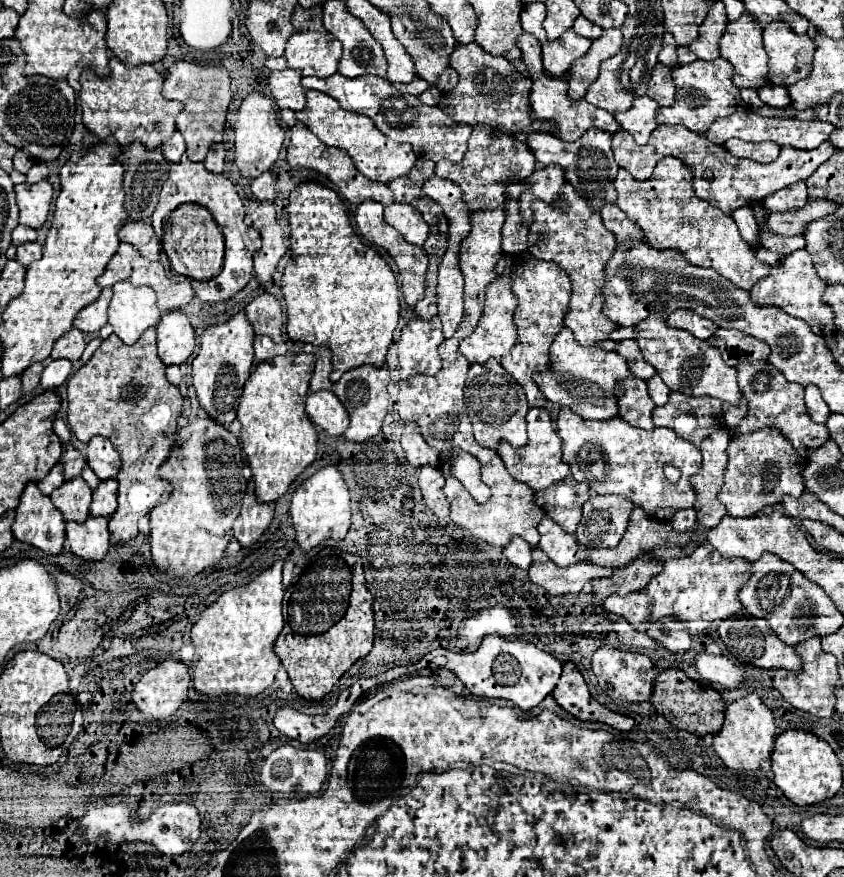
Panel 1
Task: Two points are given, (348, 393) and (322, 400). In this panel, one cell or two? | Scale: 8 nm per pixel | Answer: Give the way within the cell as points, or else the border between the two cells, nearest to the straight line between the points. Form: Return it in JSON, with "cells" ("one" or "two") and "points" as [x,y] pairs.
{"cells":"two","points":[[331,390],[333,391],[333,393],[335,393],[335,395],[337,395],[339,401],[343,403],[350,417],[349,428],[345,431],[344,436]]}

